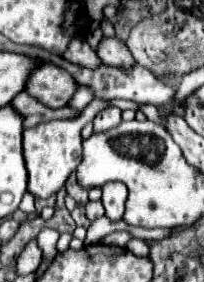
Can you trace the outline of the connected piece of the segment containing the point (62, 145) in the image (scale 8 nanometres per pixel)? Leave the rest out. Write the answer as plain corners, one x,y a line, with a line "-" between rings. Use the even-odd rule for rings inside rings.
95,98
82,111
82,117
78,117
78,119
50,121
50,123
42,123
38,127
32,127
32,129
24,131
24,161
26,161
26,169
28,169
28,191
34,197
48,199
50,195
56,195
64,187
64,183
70,177
70,173
74,173
78,163
82,161
82,137
80,137
80,131
84,129
84,125
88,121
92,121
98,113
110,106
116,106
122,111
133,110
137,112
142,104
125,99
104,100

